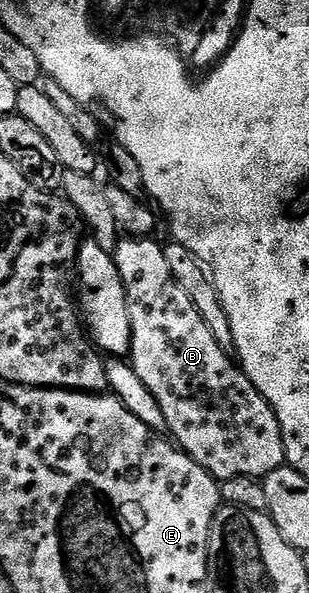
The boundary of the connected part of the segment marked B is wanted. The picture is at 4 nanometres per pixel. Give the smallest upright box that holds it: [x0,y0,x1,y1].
[114,238,286,482]

